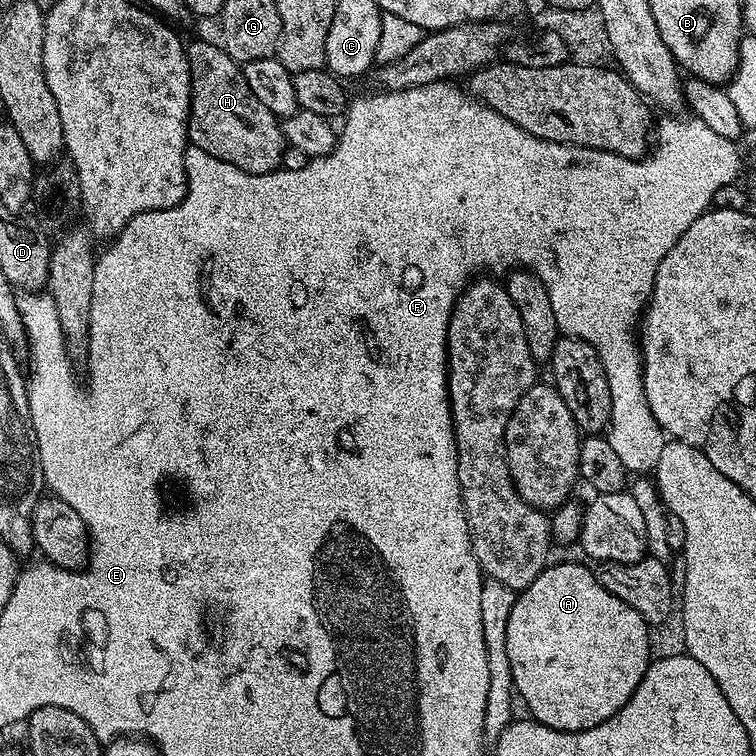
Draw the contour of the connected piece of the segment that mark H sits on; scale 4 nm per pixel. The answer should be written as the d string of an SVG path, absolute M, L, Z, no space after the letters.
M196 40L186 51L193 78L189 141L250 174L277 171L284 159L284 130L277 116L252 93L243 67L219 43Z

